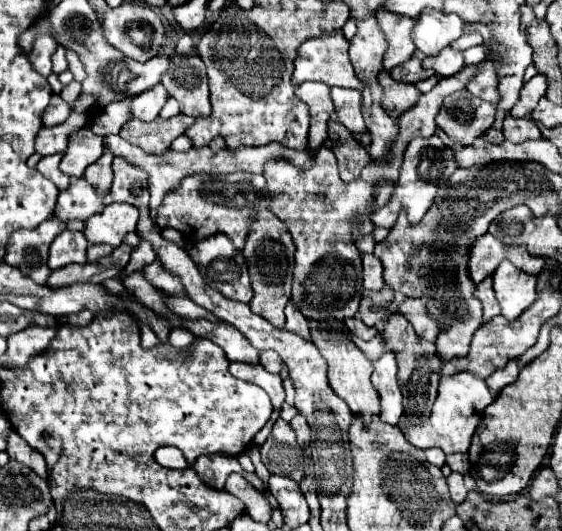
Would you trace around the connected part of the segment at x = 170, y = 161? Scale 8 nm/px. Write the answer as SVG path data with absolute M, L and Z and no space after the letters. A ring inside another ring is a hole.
M109 135L107 139L107 147L111 149L113 155L119 155L123 157L127 163L131 163L133 167L137 169L143 169L147 175L149 175L149 191L151 191L151 217L155 219L155 213L157 213L157 207L161 205L163 197L167 191L175 189L175 185L181 183L183 177L191 175L191 173L215 173L215 175L225 175L225 173L233 173L233 171L247 171L247 173L261 173L263 171L263 161L265 159L287 159L289 163L293 163L295 167L299 169L309 169L313 165L313 153L307 153L307 151L291 151L291 149L285 149L283 145L259 145L259 147L241 147L241 149L223 149L219 153L211 153L209 147L199 147L199 149L189 149L185 153L179 153L179 151L173 151L169 149L167 153L161 153L161 155L149 155L149 153L143 153L143 149L131 145L129 141L123 141L119 135Z

